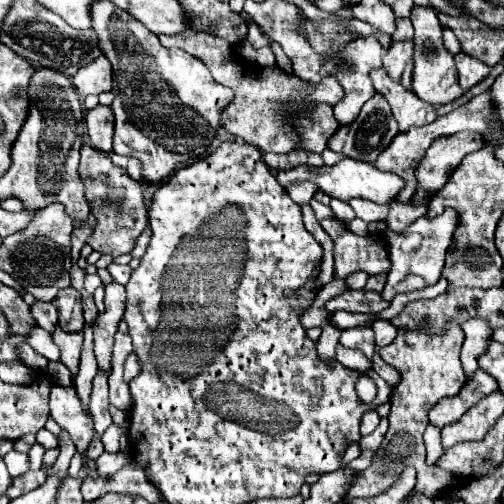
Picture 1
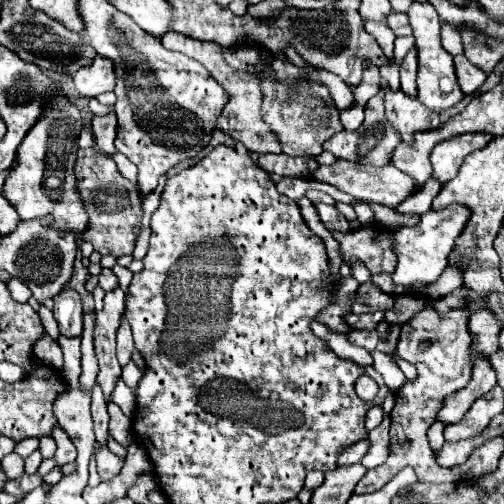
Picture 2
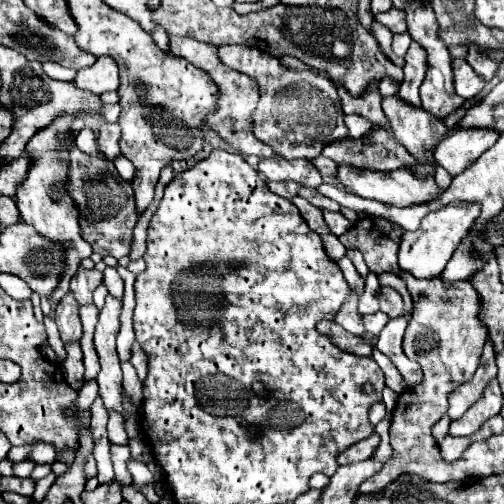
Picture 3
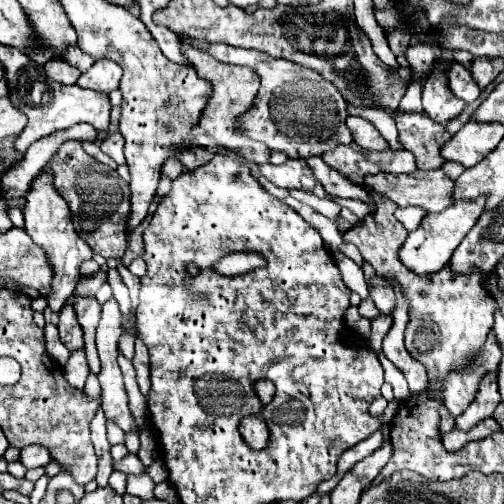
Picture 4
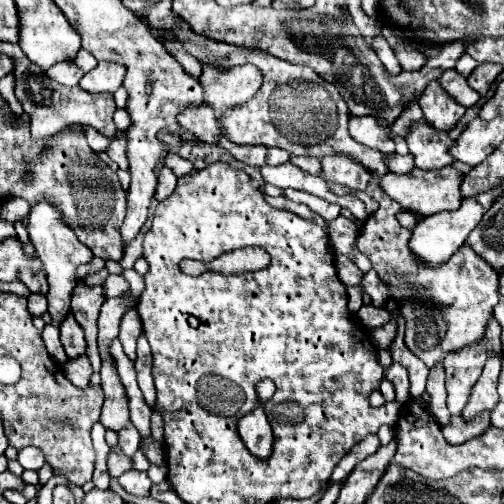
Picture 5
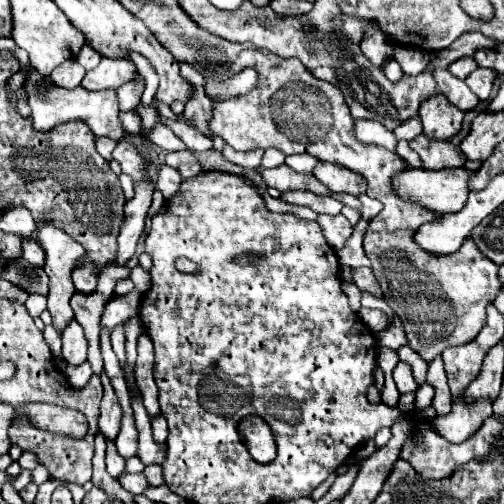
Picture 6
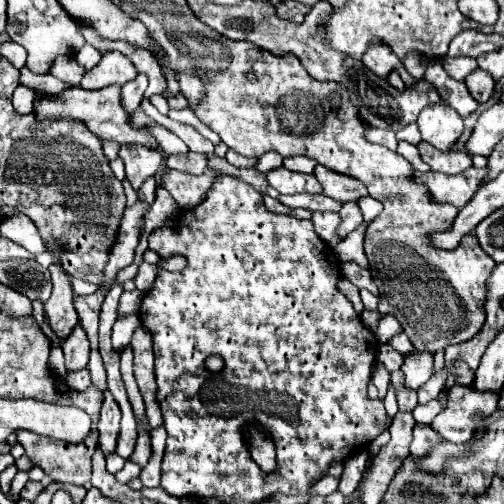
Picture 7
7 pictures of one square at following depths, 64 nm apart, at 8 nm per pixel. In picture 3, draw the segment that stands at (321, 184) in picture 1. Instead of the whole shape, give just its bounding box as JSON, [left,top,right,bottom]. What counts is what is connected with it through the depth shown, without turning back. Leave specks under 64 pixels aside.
[334,164,440,208]

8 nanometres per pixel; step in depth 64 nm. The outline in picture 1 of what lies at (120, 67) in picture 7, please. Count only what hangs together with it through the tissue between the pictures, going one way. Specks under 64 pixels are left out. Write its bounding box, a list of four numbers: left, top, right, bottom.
[72,56,112,96]

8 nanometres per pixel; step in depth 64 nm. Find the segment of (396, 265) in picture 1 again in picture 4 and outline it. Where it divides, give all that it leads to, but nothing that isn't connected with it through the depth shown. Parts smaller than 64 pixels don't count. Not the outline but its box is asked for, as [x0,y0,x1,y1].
[398,198,484,276]

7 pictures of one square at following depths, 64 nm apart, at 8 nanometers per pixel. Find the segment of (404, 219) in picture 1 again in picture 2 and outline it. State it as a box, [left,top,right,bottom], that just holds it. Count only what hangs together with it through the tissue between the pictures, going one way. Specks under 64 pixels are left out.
[394,180,442,214]

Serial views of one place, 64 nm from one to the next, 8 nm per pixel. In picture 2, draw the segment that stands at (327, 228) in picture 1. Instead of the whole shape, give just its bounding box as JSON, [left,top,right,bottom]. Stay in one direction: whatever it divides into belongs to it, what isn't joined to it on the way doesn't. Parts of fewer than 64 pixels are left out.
[332,222,396,274]

